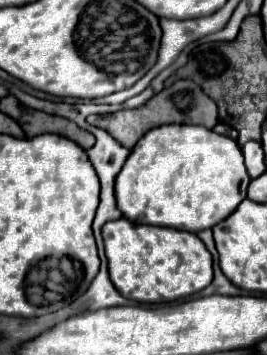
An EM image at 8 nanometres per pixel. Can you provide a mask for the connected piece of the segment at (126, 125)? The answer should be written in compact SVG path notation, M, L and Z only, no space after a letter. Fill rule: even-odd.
M176 80L170 88L164 88L162 92L154 94L144 106L140 106L136 110L118 110L114 114L106 114L106 116L88 116L88 122L92 126L98 126L98 128L110 132L118 140L118 144L132 150L134 144L150 128L156 128L162 124L202 124L212 130L218 124L218 106L192 80Z

